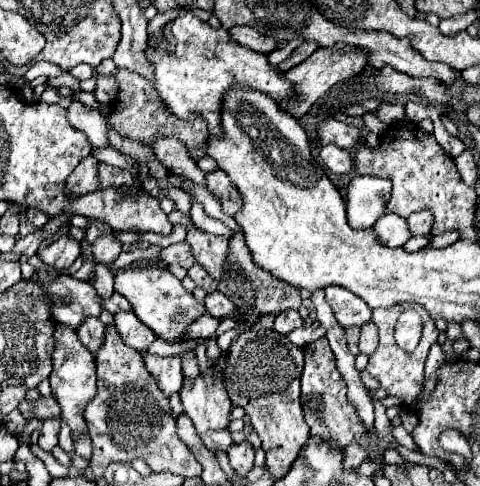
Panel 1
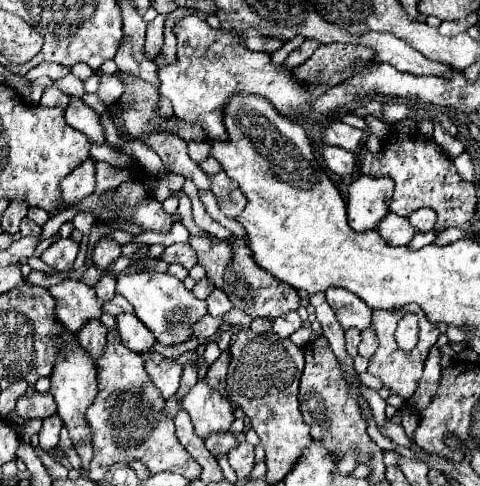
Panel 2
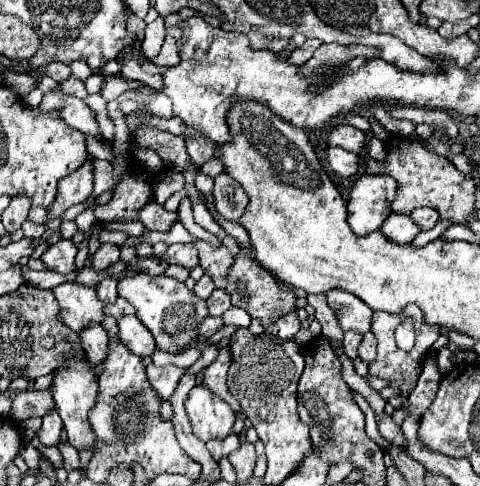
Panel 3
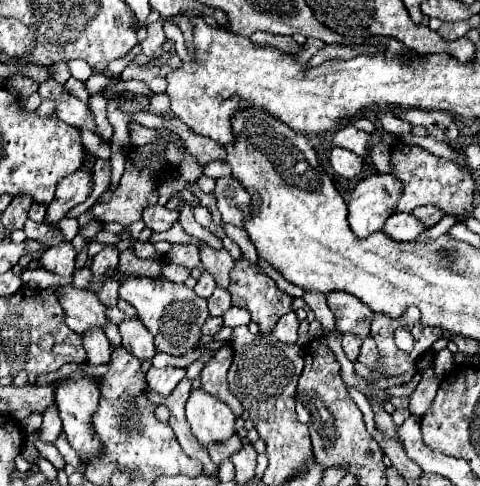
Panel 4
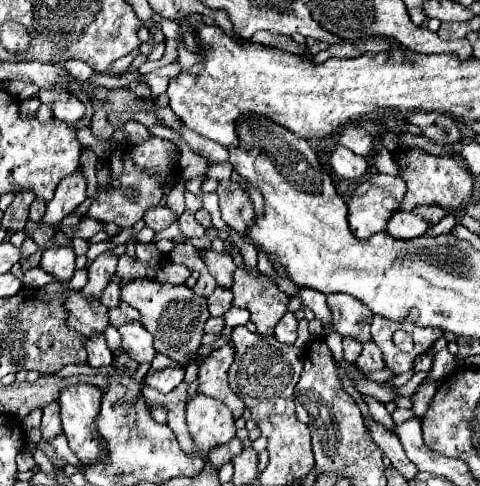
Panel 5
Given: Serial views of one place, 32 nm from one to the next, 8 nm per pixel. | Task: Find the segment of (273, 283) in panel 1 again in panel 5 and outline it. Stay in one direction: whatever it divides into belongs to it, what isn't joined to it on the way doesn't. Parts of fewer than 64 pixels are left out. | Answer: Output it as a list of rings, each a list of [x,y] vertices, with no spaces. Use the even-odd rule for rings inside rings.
[[[240,266],[234,272],[232,294],[234,306],[250,312],[250,320],[256,324],[256,334],[274,336],[274,328],[286,314],[286,304],[290,298],[280,292],[264,274],[248,274],[246,266]]]

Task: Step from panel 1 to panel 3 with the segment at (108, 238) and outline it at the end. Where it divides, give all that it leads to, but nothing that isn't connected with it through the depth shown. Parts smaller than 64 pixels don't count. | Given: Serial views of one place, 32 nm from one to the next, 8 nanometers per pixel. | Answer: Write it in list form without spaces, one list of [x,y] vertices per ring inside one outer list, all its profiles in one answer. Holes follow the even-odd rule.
[[[102,244],[100,250],[92,256],[92,268],[96,272],[104,272],[106,268],[114,266],[120,258],[120,248],[116,244]]]

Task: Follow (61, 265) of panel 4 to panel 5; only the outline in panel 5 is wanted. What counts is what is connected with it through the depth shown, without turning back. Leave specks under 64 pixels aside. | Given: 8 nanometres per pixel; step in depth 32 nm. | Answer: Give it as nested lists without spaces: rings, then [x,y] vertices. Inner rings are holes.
[[[70,246],[44,250],[40,268],[58,280],[70,280],[74,274],[74,250]]]

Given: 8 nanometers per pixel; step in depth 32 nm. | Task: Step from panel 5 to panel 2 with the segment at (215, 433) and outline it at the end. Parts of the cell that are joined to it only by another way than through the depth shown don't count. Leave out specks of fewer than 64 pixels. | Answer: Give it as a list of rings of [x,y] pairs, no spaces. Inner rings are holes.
[[[198,380],[196,386],[188,392],[184,398],[184,410],[190,414],[194,432],[202,440],[212,432],[228,432],[230,424],[234,422],[234,410],[230,402],[214,388],[208,388],[206,380]]]

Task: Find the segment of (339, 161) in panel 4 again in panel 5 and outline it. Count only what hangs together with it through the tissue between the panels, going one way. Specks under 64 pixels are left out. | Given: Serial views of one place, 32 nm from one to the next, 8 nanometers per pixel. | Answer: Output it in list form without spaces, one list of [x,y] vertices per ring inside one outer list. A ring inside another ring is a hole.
[[[336,146],[330,164],[334,172],[346,180],[360,180],[368,170],[368,162],[344,146]]]

